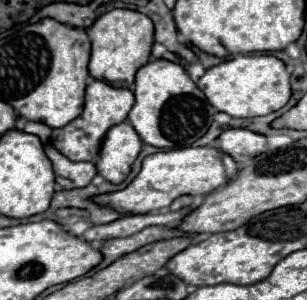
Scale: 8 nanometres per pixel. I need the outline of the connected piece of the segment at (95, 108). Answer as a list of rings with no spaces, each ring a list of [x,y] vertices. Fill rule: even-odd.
[[[94,79],[88,87],[86,87],[86,105],[80,117],[76,117],[74,121],[70,121],[64,127],[52,129],[52,145],[66,155],[72,161],[96,161],[98,159],[98,151],[100,151],[100,143],[106,135],[106,131],[122,121],[126,121],[128,111],[132,109],[134,103],[134,95],[130,89],[126,87],[112,87],[106,81]]]

